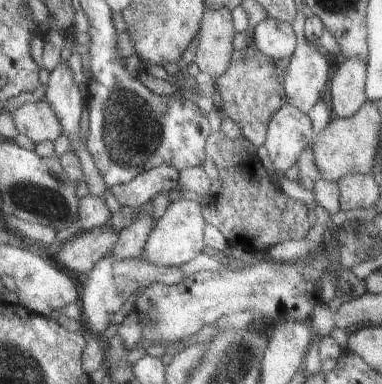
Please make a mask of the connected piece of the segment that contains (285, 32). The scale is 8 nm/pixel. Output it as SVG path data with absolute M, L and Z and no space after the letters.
M268 16L253 29L253 44L275 60L290 58L297 46L298 26Z

